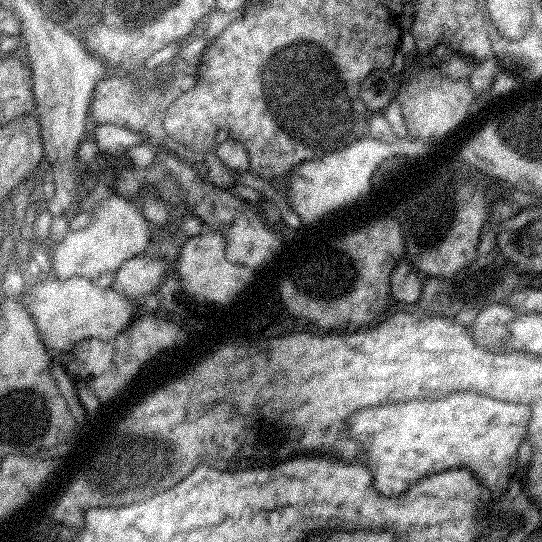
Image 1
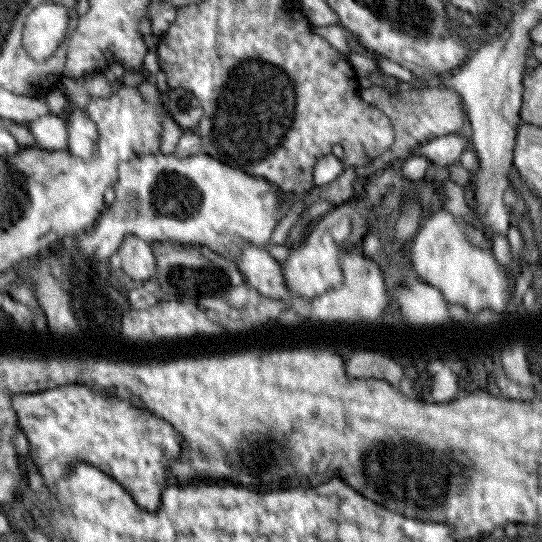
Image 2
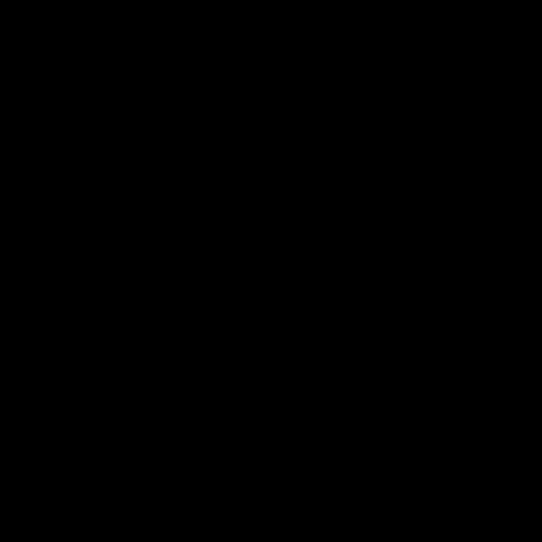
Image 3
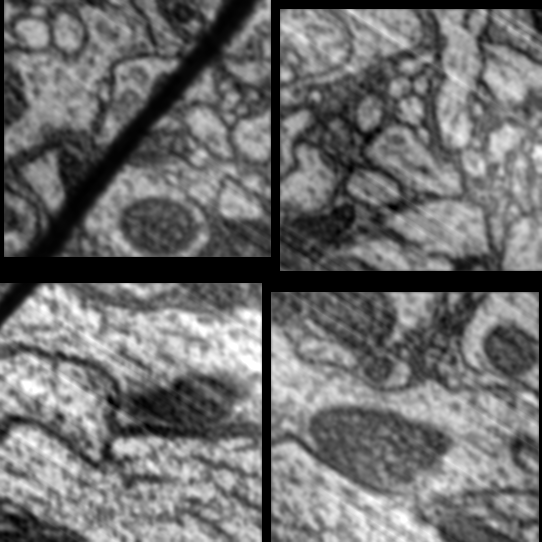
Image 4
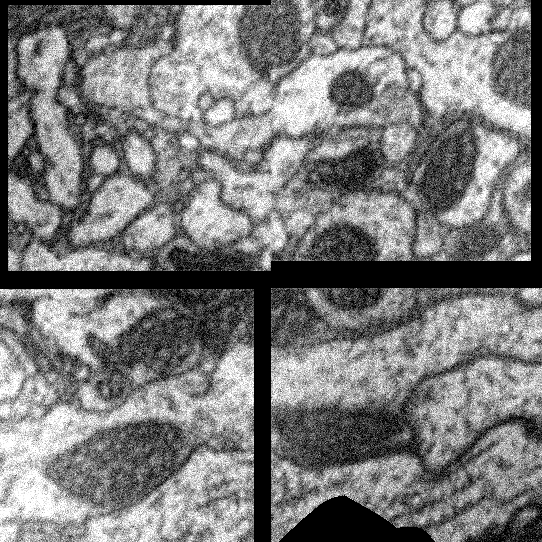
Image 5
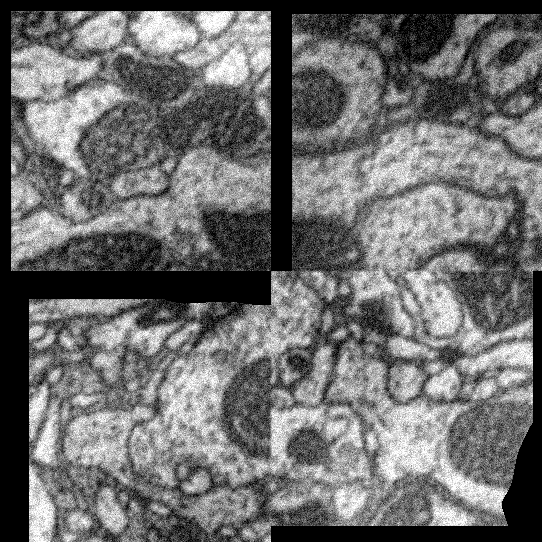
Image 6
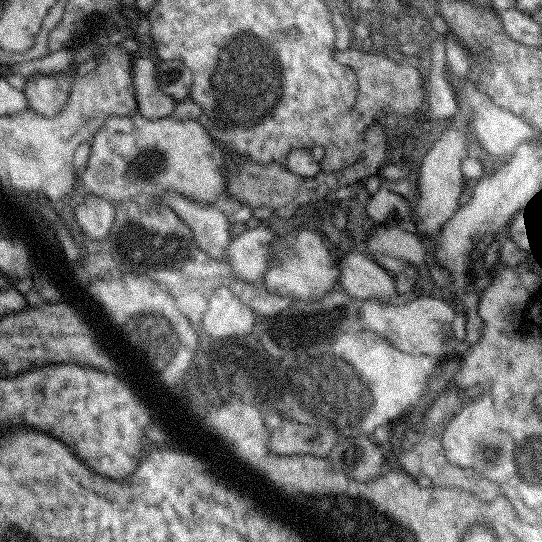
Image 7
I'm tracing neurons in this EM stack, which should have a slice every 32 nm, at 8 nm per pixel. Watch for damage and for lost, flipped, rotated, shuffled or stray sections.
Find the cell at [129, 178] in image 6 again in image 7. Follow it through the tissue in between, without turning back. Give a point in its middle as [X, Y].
[287, 439]

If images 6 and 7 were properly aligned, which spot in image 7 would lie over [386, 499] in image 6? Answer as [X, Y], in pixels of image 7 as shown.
[57, 216]

